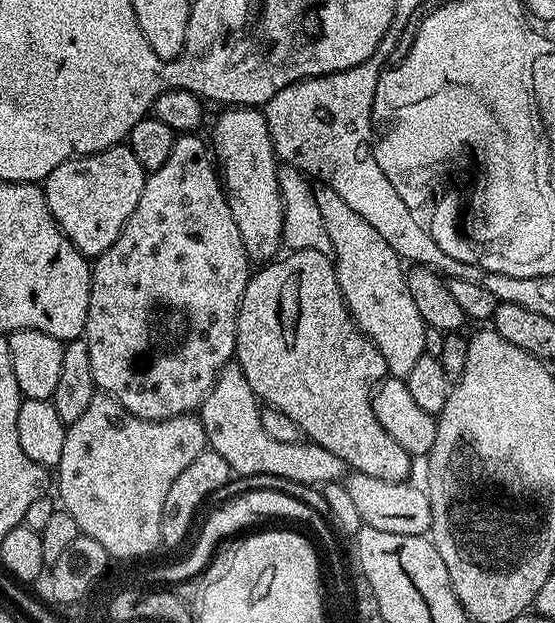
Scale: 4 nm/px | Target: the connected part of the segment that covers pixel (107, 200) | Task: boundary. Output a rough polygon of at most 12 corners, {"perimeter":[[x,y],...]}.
{"perimeter":[[125,144],[45,178],[57,227],[90,260],[127,224],[147,171]]}

